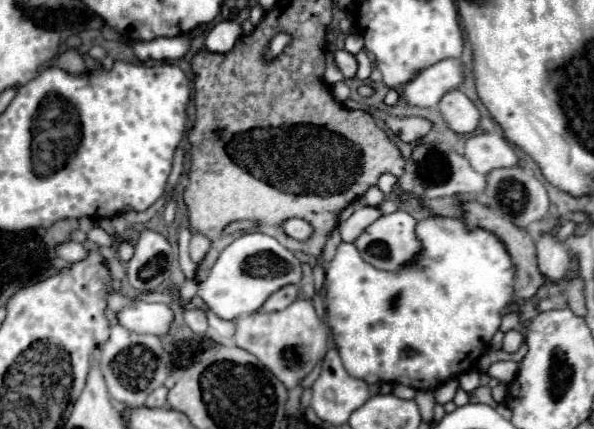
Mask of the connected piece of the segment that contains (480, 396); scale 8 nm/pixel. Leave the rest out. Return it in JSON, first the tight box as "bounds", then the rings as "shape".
{"bounds":[470,386,498,408],"shape":[[[480,386],[470,394],[470,402],[480,402],[480,404],[488,404],[492,408],[496,408],[498,404],[494,402],[492,394],[490,394],[490,386]]]}

